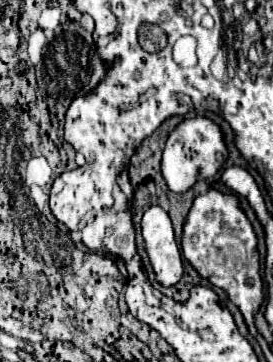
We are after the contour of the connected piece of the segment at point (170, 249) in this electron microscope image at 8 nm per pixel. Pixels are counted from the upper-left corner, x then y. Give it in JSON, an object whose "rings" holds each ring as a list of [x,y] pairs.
{"rings":[[[149,207],[141,217],[141,235],[155,279],[163,287],[175,285],[183,277],[183,259],[169,215],[161,207]]]}

